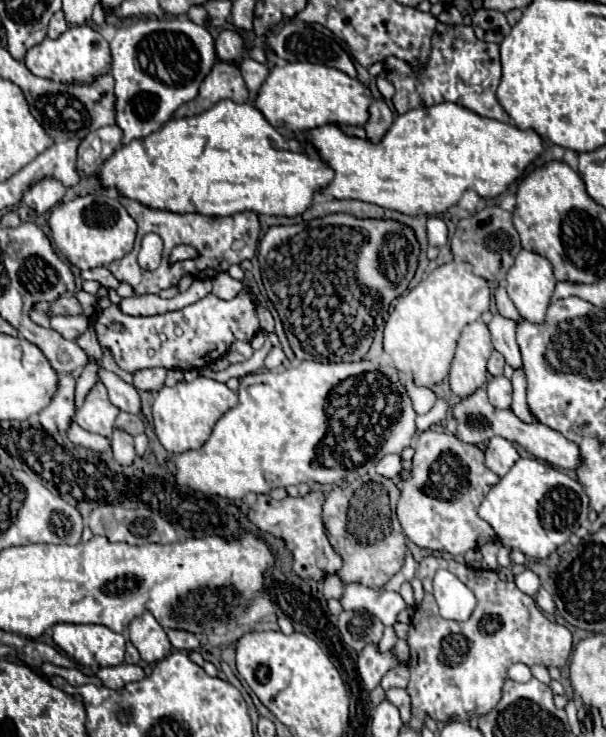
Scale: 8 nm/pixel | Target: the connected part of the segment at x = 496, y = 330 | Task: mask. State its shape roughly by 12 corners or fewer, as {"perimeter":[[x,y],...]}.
{"perimeter":[[494,315],[488,323],[494,349],[514,369],[522,365],[516,321]]}

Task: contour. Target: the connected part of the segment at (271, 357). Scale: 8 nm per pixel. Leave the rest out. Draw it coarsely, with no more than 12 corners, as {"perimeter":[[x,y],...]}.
{"perimeter":[[272,349],[264,367],[268,371],[282,369],[284,351]]}

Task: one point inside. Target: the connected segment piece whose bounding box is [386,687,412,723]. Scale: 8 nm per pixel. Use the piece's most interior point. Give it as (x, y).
(400, 698)

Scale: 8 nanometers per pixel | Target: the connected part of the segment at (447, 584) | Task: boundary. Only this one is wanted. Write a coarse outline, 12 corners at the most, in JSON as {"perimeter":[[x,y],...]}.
{"perimeter":[[450,571],[434,575],[440,615],[466,621],[474,593]]}

